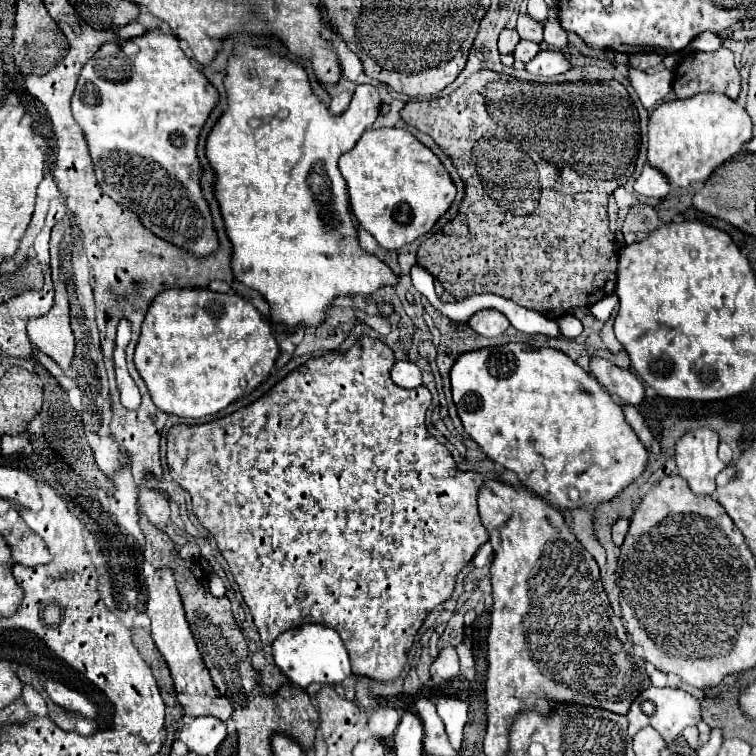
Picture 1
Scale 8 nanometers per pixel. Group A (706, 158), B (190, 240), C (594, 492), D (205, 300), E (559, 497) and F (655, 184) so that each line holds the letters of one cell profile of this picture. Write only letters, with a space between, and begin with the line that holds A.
A
B
C E
D
F

